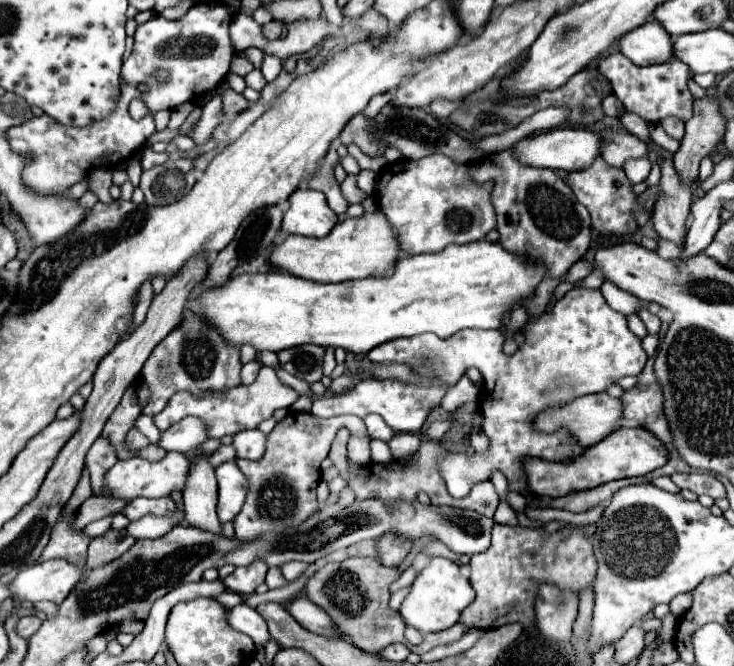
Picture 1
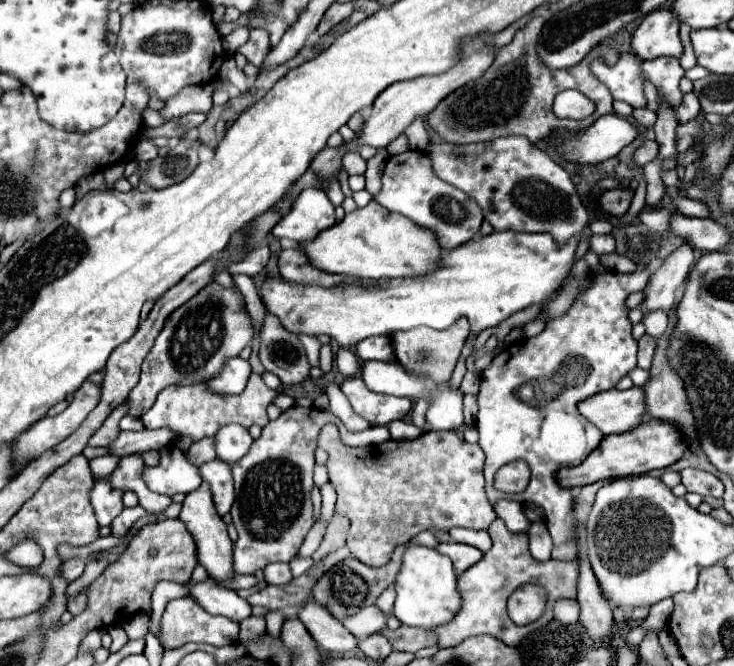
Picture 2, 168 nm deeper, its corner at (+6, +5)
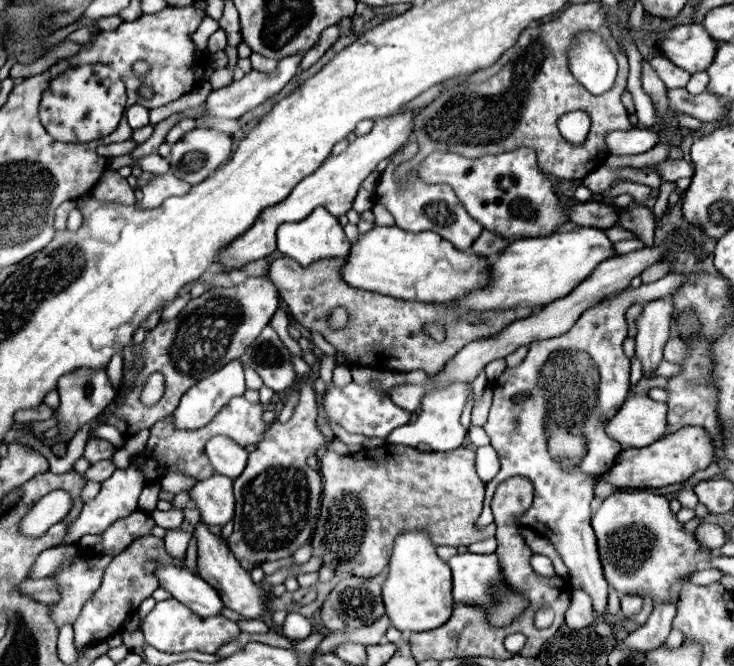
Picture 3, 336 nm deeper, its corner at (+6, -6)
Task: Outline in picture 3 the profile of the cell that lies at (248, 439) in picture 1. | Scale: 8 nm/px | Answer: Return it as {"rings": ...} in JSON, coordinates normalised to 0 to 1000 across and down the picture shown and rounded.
{"rings":[[[292,655],[281,667],[281,682],[283,682],[283,691],[286,691],[292,709],[305,712],[316,721],[322,715],[327,715],[335,691],[338,691],[335,673],[330,673],[327,667],[316,664],[313,658],[305,658],[305,655]]]}

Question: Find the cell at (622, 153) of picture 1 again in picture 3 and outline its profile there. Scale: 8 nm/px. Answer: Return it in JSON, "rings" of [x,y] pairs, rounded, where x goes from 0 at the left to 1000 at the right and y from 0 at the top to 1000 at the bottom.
{"rings":[[[905,240],[896,249],[899,249],[905,270],[910,270],[910,273],[921,273],[926,267],[943,267],[946,264],[946,252],[935,240]]]}

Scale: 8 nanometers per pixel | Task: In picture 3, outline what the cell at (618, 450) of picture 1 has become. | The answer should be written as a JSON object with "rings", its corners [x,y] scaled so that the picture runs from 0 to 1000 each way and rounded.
{"rings":[[[937,640],[899,658],[894,667],[877,673],[856,673],[845,679],[839,700],[820,715],[823,724],[839,733],[902,733],[910,727],[929,727],[946,709],[965,703],[973,694],[973,664],[959,643]]]}

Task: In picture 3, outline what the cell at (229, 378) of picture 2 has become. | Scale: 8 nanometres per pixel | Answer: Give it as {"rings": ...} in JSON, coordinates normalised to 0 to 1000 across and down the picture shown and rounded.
{"rings":[[[316,541],[313,547],[292,559],[292,565],[281,565],[248,595],[240,619],[234,619],[234,634],[243,646],[270,646],[272,640],[281,640],[311,607],[313,598],[330,595],[332,586],[335,586],[335,577],[332,577],[330,547],[327,541]]]}

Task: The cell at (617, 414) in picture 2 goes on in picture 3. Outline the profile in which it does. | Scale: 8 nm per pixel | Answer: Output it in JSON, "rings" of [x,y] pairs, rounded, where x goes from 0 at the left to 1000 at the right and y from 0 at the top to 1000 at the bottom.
{"rings":[[[880,592],[856,595],[842,622],[828,631],[826,649],[850,673],[883,670],[910,652],[910,610],[883,598]]]}

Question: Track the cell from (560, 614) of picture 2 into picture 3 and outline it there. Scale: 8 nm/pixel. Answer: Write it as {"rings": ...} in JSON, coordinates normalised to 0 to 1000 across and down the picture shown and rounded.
{"rings":[[[779,883],[777,913],[771,916],[771,937],[782,946],[798,943],[809,934],[809,913],[801,892],[790,883]]]}

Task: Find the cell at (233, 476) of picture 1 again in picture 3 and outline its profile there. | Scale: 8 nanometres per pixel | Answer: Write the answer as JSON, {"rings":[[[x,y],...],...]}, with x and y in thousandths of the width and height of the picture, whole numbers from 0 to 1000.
{"rings":[[[292,712],[267,724],[267,730],[259,736],[259,748],[270,760],[275,784],[283,790],[305,790],[319,775],[316,721],[311,715]]]}

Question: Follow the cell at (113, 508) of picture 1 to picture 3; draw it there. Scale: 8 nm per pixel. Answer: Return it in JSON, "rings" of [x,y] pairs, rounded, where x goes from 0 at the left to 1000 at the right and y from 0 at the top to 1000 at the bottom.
{"rings":[[[207,724],[207,727],[202,727],[196,736],[193,736],[193,742],[191,742],[191,754],[188,754],[188,763],[191,766],[196,766],[196,769],[207,769],[210,763],[213,763],[213,757],[215,757],[215,742],[218,742],[218,727],[215,724]]]}

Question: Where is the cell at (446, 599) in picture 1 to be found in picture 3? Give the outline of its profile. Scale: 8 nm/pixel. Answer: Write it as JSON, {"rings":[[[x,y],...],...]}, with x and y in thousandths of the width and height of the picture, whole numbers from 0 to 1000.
{"rings":[[[553,796],[537,811],[537,826],[526,853],[526,874],[520,880],[520,901],[526,925],[545,949],[591,946],[616,922],[616,860],[613,850],[597,838],[594,820],[583,799]]]}

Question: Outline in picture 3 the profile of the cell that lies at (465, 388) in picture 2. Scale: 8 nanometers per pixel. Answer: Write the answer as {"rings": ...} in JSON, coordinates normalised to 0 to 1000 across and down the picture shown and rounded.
{"rings":[[[662,580],[657,601],[654,601],[654,604],[646,610],[646,616],[643,616],[643,637],[646,637],[646,640],[659,640],[659,637],[662,637],[668,604],[670,604],[670,583]]]}

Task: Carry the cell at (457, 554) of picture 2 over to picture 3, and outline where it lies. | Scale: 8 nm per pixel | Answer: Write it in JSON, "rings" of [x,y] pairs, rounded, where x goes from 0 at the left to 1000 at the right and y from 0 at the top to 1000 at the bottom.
{"rings":[[[632,829],[632,832],[621,832],[610,841],[613,853],[616,853],[616,898],[621,907],[643,907],[651,910],[662,919],[665,934],[673,937],[673,943],[684,943],[692,940],[700,925],[706,925],[708,919],[717,916],[719,901],[714,895],[708,895],[708,889],[698,886],[692,880],[692,874],[684,865],[684,853],[678,844],[676,829],[670,832],[643,832],[643,829]]]}

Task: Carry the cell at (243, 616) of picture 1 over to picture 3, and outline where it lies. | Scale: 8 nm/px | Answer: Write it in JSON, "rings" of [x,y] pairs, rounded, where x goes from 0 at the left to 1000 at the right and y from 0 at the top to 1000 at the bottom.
{"rings":[[[226,847],[213,856],[213,865],[218,883],[232,889],[243,904],[256,910],[270,925],[283,928],[302,919],[305,907],[297,889],[270,862],[262,862],[253,850]]]}

